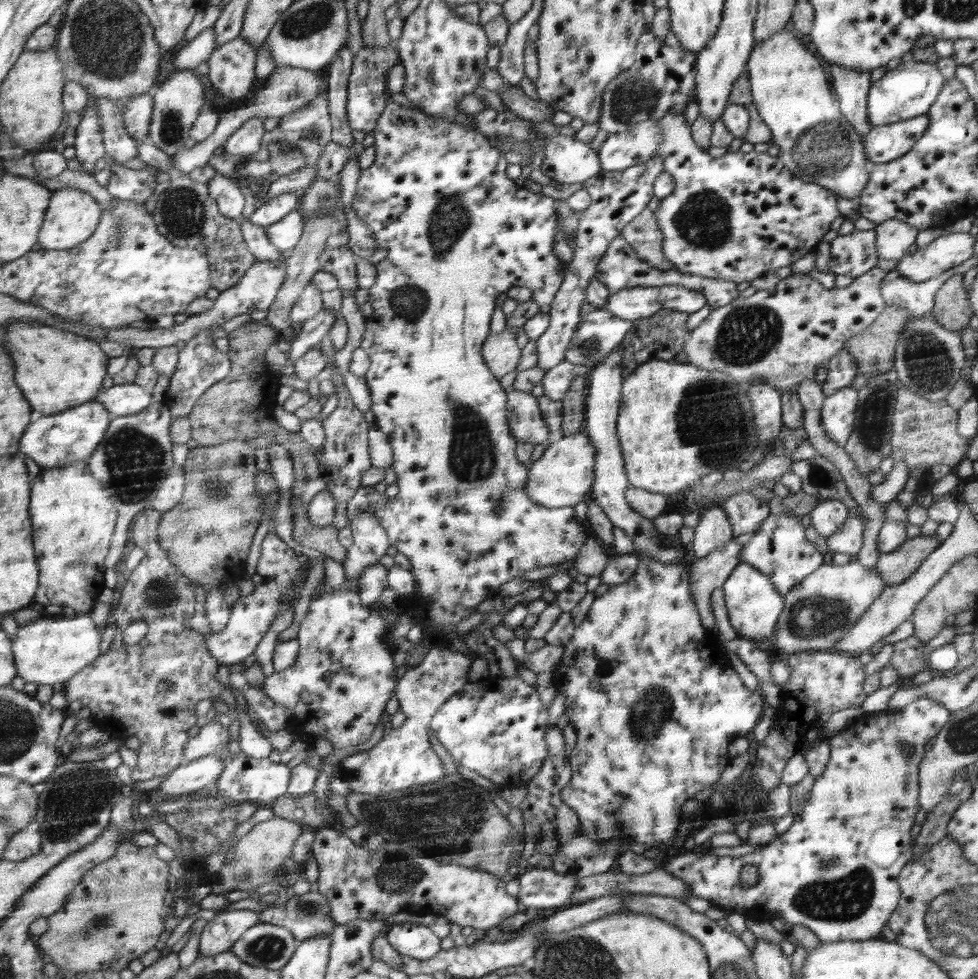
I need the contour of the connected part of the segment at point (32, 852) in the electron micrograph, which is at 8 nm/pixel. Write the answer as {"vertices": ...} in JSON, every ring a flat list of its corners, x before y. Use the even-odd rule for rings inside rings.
{"vertices":[[38,820,30,823,26,829,22,829,12,842,6,846,4,860,23,861,42,852,42,829]]}

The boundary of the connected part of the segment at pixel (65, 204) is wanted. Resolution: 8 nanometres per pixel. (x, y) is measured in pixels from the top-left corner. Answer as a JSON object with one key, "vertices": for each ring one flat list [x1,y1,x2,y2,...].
{"vertices":[[75,188,55,191,40,233,41,246,46,249,72,249,85,243,100,227,104,210,101,203,89,192]]}

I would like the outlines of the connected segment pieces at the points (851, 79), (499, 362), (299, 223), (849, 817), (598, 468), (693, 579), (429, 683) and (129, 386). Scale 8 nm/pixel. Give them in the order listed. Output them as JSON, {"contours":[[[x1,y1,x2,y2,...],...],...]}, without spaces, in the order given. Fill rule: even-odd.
{"contours":[[[829,64,830,74,834,78,834,90,841,101,843,115,857,129,862,142,866,133,872,129,868,119,869,90,872,85,871,72,868,70,843,67,839,64]],[[504,330,499,334,490,333,486,337,486,342,482,345,482,354,486,366,489,366,498,379,501,379,508,372,516,370,522,352,516,342,516,335]],[[294,210,282,220,265,228,268,240,282,252,290,252,302,236,304,216,299,210]],[[920,697,917,701,908,704,896,713,882,712,863,715,849,726,839,732,832,733,828,737,830,743,830,760,824,769,824,772,815,779,810,796,806,805,801,812,794,815,794,821,786,832,778,835,777,838,754,852,744,854,743,856,715,856,706,854,706,850,696,849,685,854,678,854,672,857,664,866,664,870,670,875,682,880,687,885,687,888,697,898,702,898,705,901,710,901,712,907,724,910,728,913,740,914,748,919,755,919,769,923,773,919,780,920,784,924,790,926,808,926,811,932,821,941,821,943,836,943,841,941,861,941,870,940,882,933,884,925,888,924,889,919,896,912,899,902,901,901,900,875,905,869,910,856,912,856,912,826,916,820,916,814,920,810,920,790,918,790,918,770,921,768,922,756,926,753,926,744,930,744,930,740,934,740,946,726,946,722,952,717,952,711,946,707,938,699,930,699,928,697],[902,743,914,746,912,756,902,754],[755,871,757,874,757,882,746,888,743,882,745,874,751,874]],[[618,343,606,357,602,357,598,361,596,367,587,373,590,384,588,384,588,397,585,399,584,432,592,440,594,446,597,447,596,465,593,469,596,477,589,496,602,508,614,528,624,531,624,534,632,540,637,554,643,556,648,554,650,558,654,558,654,560,658,560,662,564,684,565,682,546,666,546,661,540,661,533,655,528,654,521,634,512,625,497,629,482,625,474,622,450,616,435,616,422,624,379,622,376,623,366,621,365,622,354,624,354,624,343]],[[733,538,725,546,704,558,698,558,690,566,690,586,693,600,700,611,702,622,714,629,715,616,712,612,711,594,720,588,732,574,734,567,741,562,740,552,743,546]],[[447,646,430,648,426,657,416,667,408,670,398,682,397,699,399,710,406,715,404,723,382,736,381,740,366,751,360,751,342,760,340,778,349,781,354,793,368,793,371,796,398,792,410,786,436,782,444,776,444,764,430,746,426,728,434,713,453,694,469,687,468,670,472,658]],[[134,383,114,384,110,389,103,389,95,399,102,402,112,414,113,419,129,414,136,414,153,405,152,390]]]}

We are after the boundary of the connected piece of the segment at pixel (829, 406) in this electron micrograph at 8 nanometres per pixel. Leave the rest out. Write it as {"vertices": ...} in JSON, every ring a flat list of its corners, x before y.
{"vertices":[[850,386,844,387,832,395,828,395,821,411,821,424,826,430,827,438,838,445,846,445,853,433,854,412,857,412,860,402,859,391]]}

